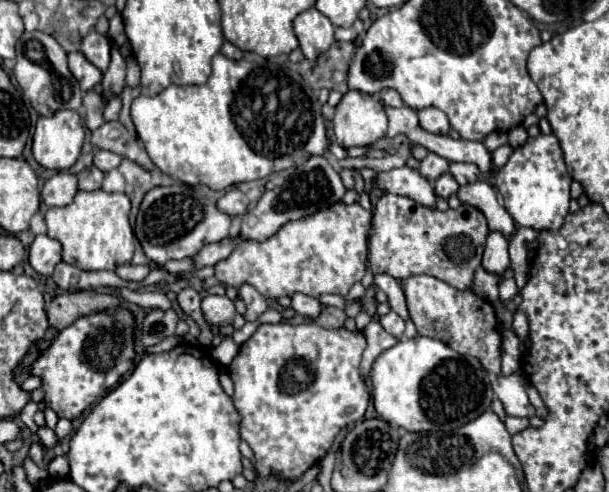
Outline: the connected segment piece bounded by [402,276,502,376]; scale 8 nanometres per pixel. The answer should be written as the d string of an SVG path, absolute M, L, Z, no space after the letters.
M412 276L408 280L402 280L402 290L418 336L442 340L462 356L478 358L488 372L500 376L502 330L494 308L486 298L480 298L472 290L456 290L432 276Z

